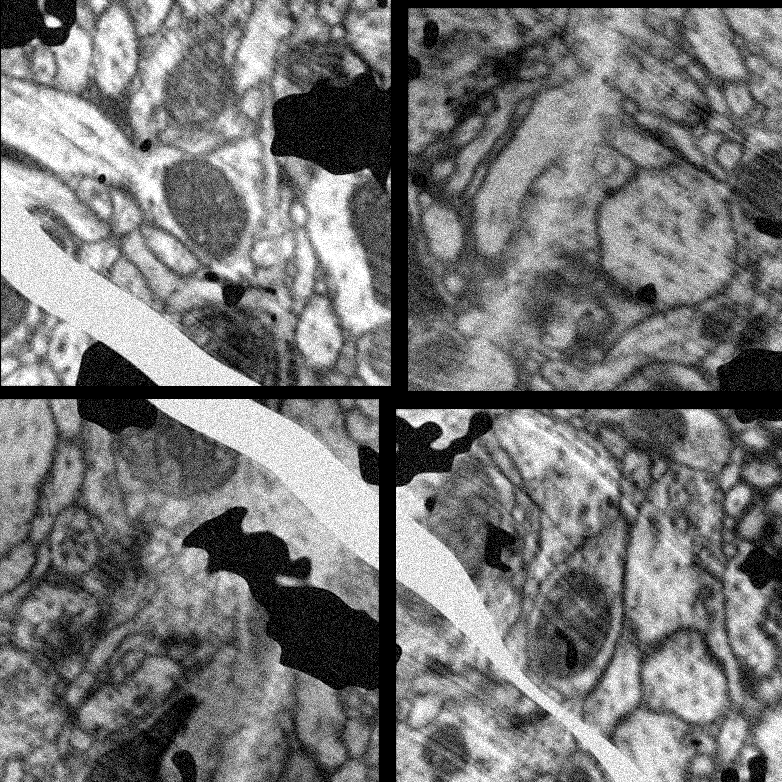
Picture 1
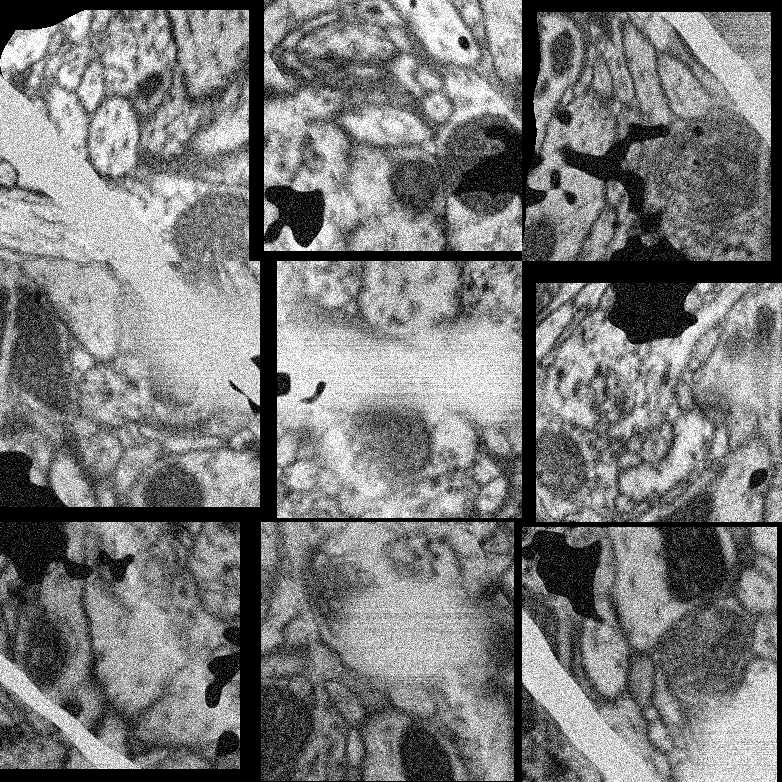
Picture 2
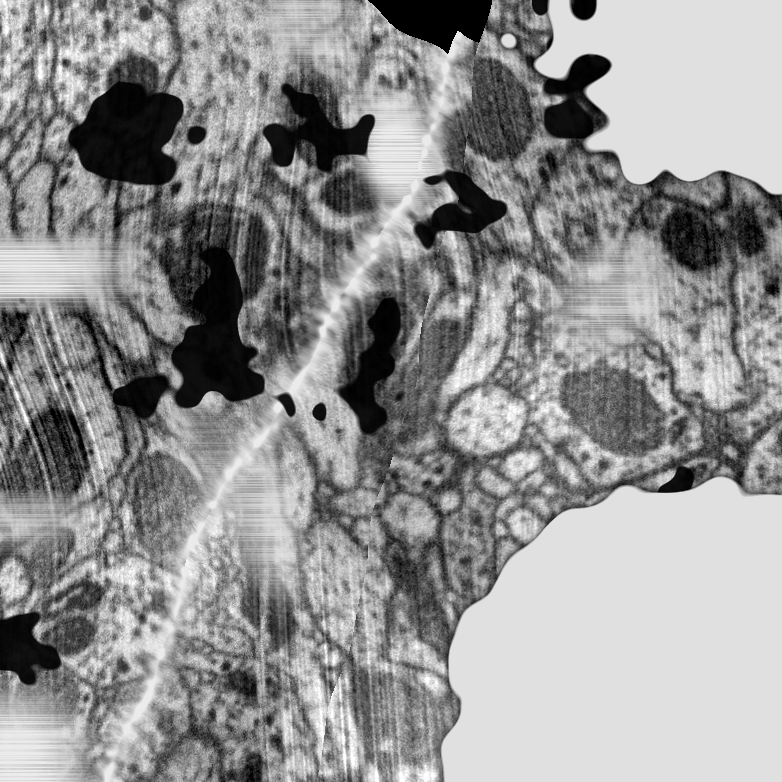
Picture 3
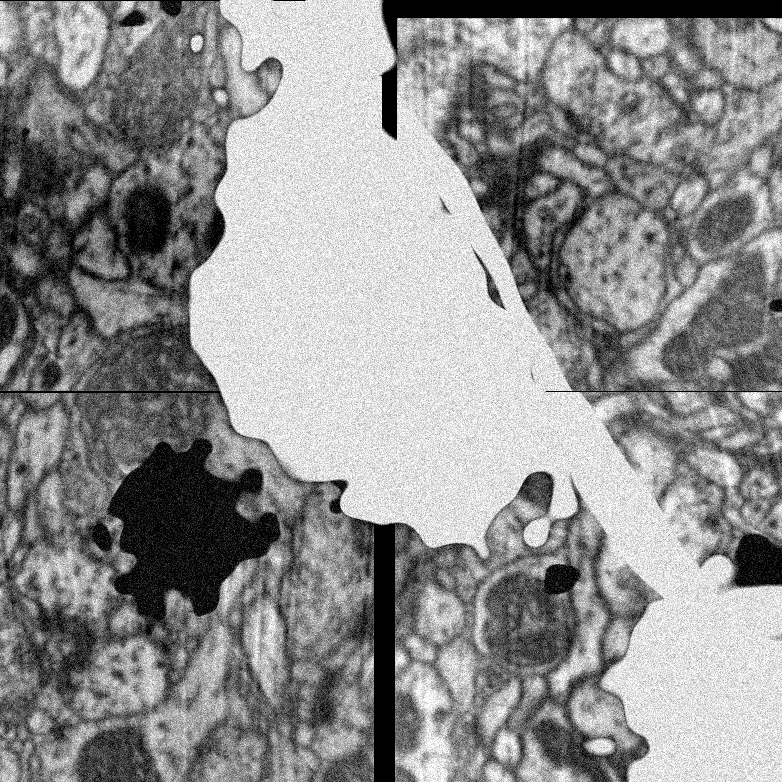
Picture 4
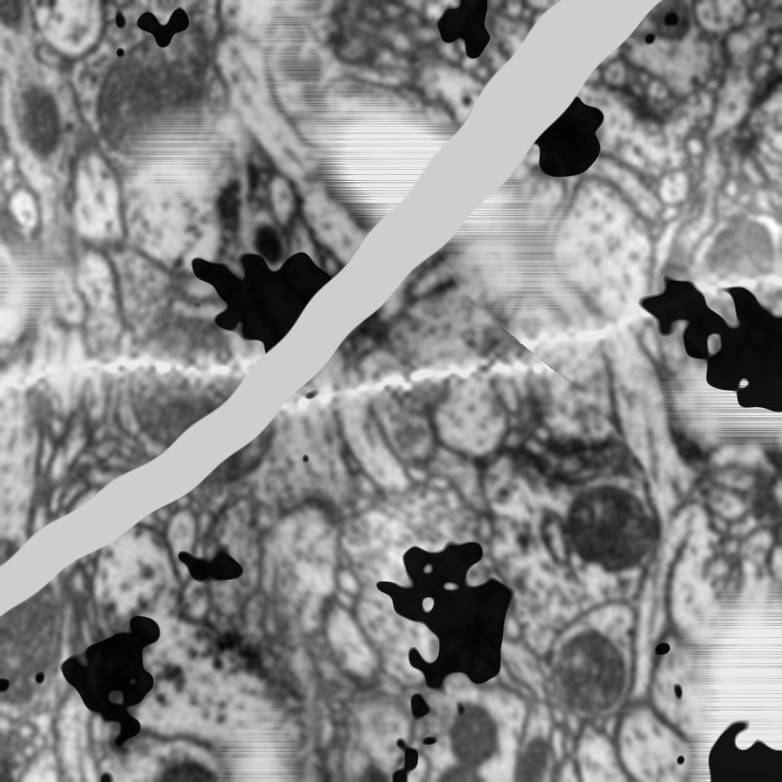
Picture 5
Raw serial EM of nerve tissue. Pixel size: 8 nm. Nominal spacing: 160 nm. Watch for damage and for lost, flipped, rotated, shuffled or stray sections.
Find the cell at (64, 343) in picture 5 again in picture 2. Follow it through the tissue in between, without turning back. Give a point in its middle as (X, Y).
(594, 248)

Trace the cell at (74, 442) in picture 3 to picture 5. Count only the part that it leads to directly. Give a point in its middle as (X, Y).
(15, 645)

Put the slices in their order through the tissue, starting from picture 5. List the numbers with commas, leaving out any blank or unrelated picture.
5, 4, 1, 2, 3

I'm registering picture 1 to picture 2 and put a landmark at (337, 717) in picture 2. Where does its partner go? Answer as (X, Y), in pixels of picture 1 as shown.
(288, 206)

